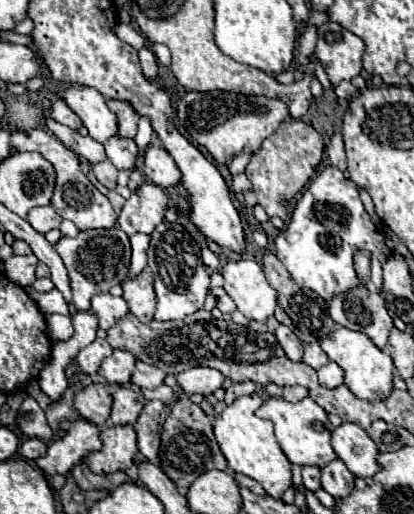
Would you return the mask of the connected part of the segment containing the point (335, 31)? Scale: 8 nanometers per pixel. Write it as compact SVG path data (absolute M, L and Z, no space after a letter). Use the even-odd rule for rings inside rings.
M338 23L318 27L316 57L324 65L330 83L336 87L344 79L352 79L362 71L364 41Z

